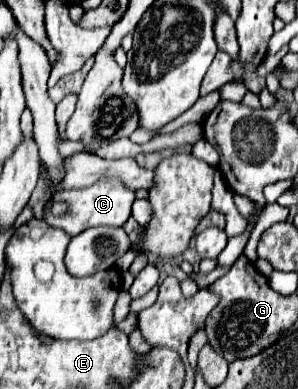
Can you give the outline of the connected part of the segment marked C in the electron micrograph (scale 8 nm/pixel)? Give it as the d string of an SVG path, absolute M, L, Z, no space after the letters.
M101 177L97 183L85 189L71 189L67 193L57 193L53 201L63 203L63 211L45 211L45 221L53 227L63 229L67 235L77 235L89 227L113 225L123 227L131 217L131 205L135 201L135 191L127 189L117 177Z

